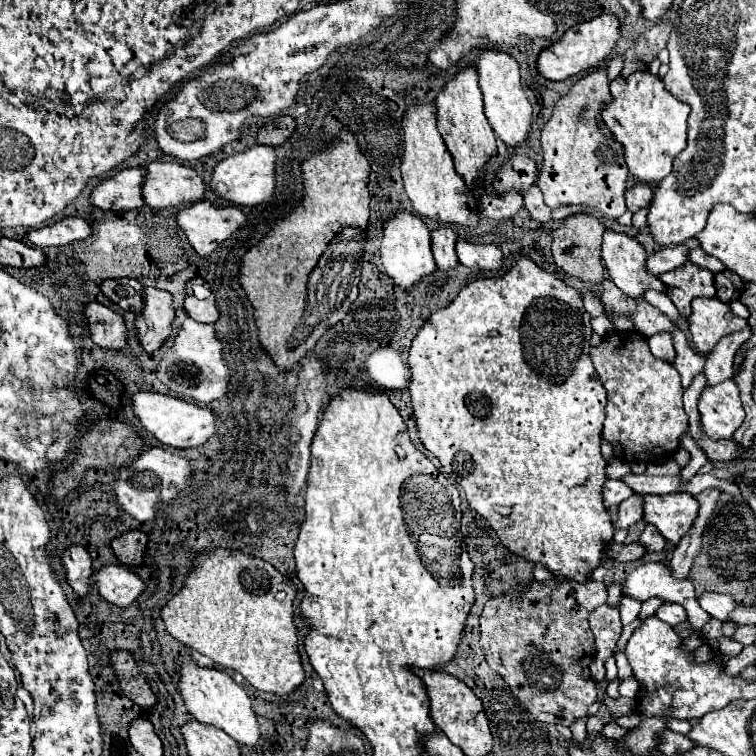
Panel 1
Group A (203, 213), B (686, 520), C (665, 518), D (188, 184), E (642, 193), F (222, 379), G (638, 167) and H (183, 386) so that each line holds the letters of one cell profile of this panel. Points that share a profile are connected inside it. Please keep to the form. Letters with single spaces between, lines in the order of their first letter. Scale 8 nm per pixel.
A
B C
D
E
F H
G

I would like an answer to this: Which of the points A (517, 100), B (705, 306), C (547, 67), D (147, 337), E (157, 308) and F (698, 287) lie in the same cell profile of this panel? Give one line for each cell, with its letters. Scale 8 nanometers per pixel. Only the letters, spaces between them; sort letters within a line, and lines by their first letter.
A
B
C
D E
F

